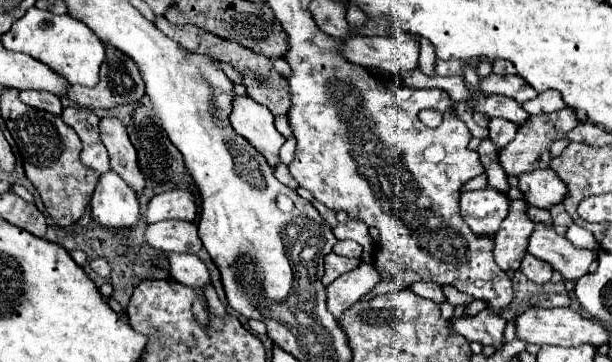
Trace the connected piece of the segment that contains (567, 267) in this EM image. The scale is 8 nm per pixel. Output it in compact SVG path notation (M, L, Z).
M536 224L534 234L530 236L528 252L550 262L552 270L562 274L562 280L582 278L588 274L590 262L596 258L596 252L570 244L564 236L556 234L554 228L546 228L542 224Z

